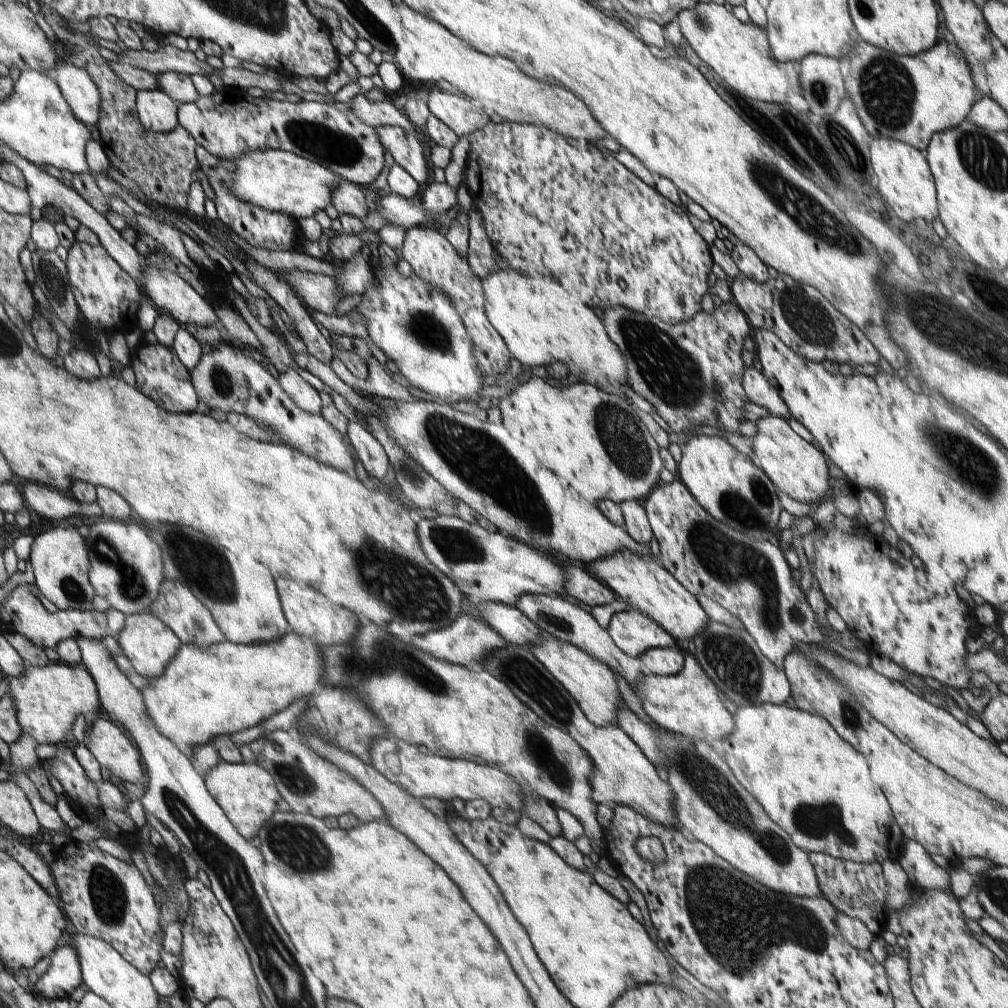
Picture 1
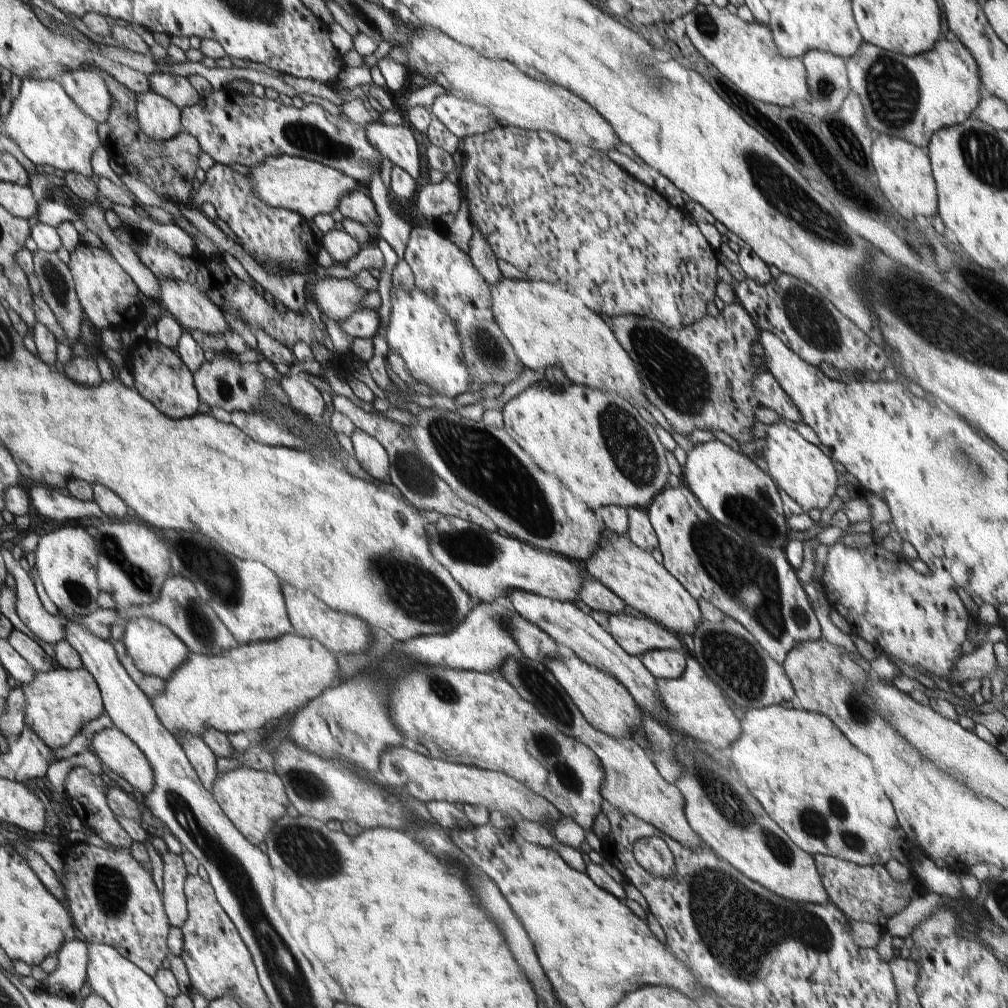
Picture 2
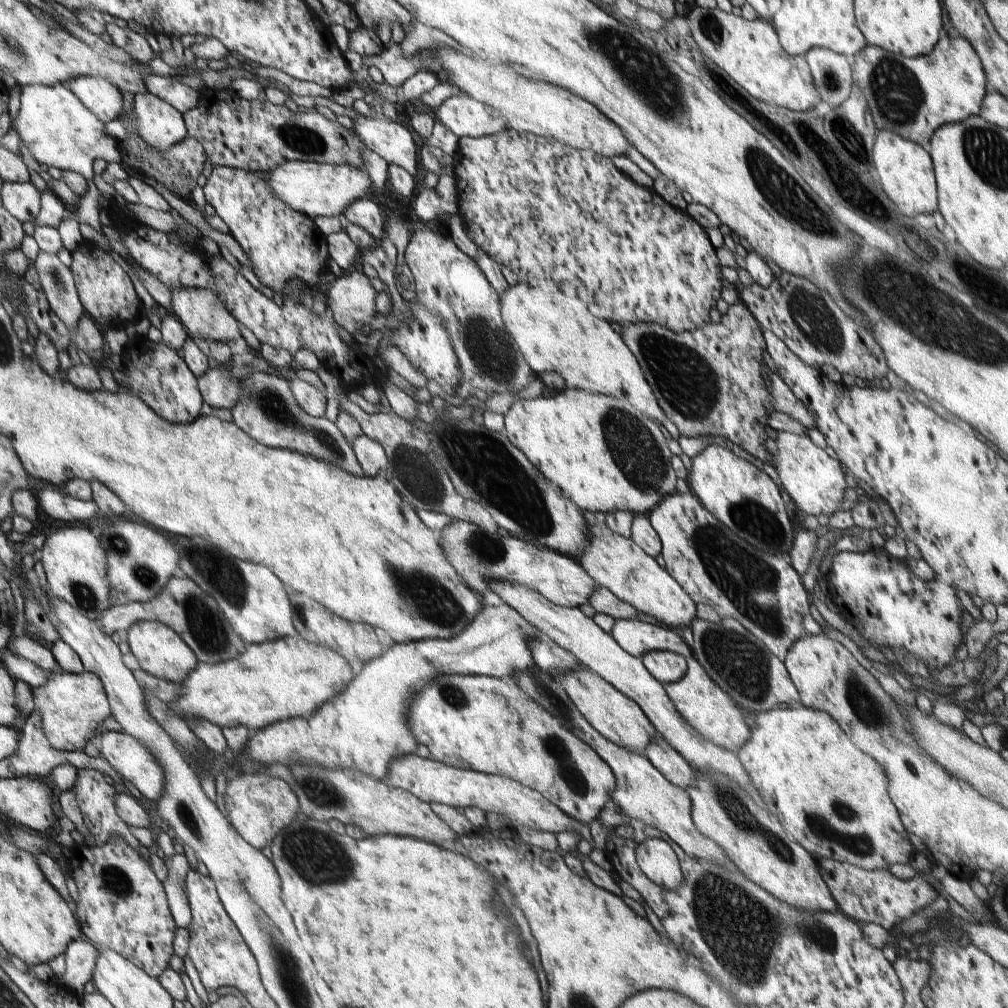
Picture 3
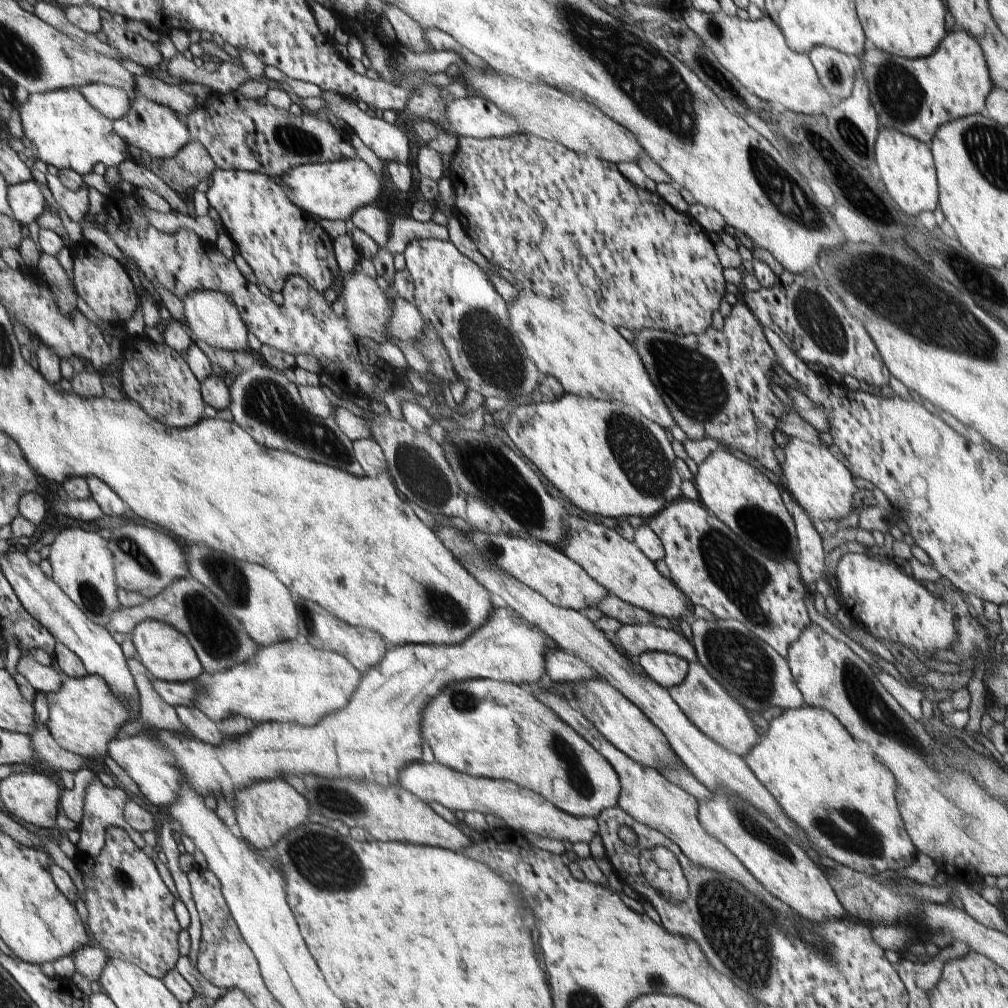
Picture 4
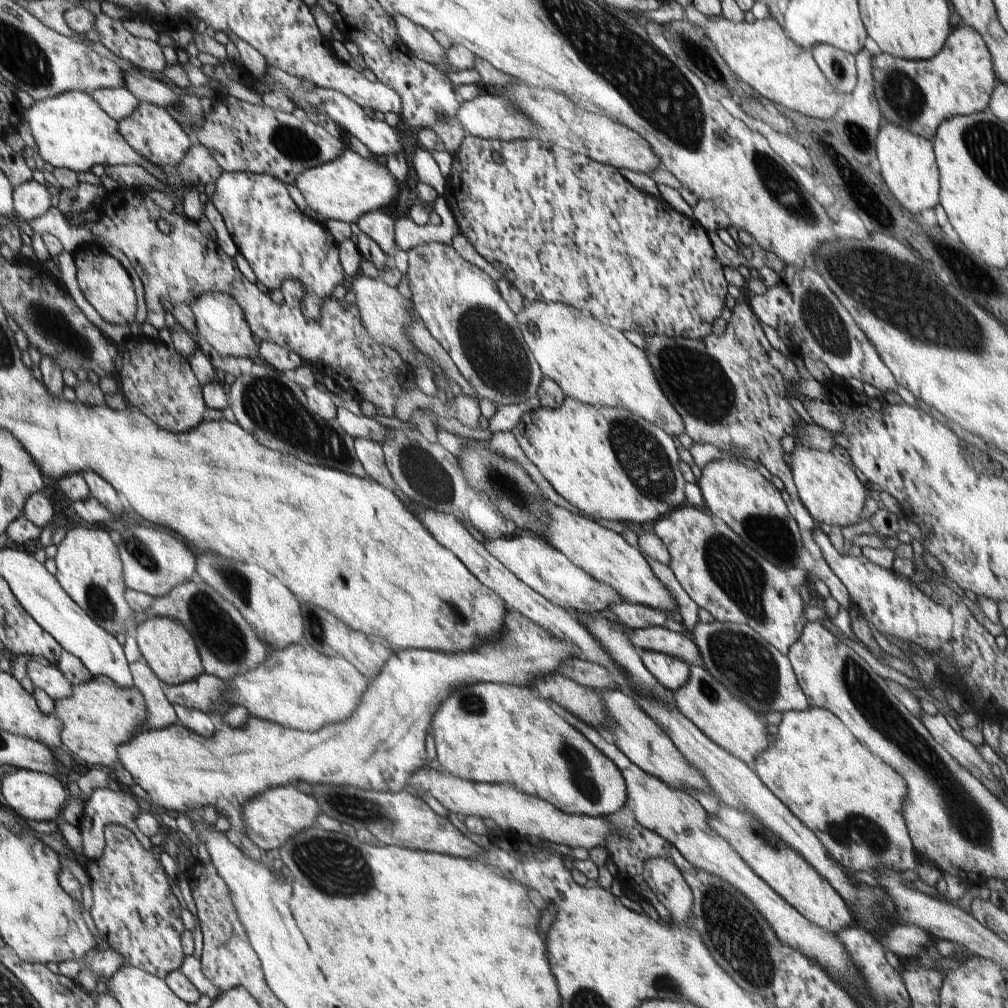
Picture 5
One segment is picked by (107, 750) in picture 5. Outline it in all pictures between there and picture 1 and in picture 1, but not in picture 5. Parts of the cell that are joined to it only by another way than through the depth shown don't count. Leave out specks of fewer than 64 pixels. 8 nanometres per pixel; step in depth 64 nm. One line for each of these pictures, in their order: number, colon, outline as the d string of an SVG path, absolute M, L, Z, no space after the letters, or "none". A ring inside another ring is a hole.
1: M23 660L23 674L17 678L7 678L9 692L5 696L11 696L15 704L15 716L17 724L21 728L21 736L31 736L37 744L57 744L65 736L65 732L71 728L71 722L77 714L97 714L101 712L99 694L95 692L97 686L93 686L93 676L85 672L83 666L65 666L61 662L49 662L45 666L31 666Z
2: M53 666L53 670L37 672L31 682L17 684L25 696L25 728L31 728L41 742L45 742L51 748L67 744L83 722L89 722L105 712L99 686L95 686L97 680L93 674L85 668L79 670L67 670Z
3: M55 670L43 686L31 690L31 698L33 698L31 714L39 716L43 736L59 752L79 752L83 742L91 736L93 728L105 716L111 716L111 706L99 676L85 670L81 674L67 674Z
4: M61 676L61 686L55 692L43 694L47 702L47 728L51 738L61 750L79 754L87 760L101 760L107 754L107 744L117 736L117 728L129 720L125 706L113 696L103 676L83 676L65 678Z

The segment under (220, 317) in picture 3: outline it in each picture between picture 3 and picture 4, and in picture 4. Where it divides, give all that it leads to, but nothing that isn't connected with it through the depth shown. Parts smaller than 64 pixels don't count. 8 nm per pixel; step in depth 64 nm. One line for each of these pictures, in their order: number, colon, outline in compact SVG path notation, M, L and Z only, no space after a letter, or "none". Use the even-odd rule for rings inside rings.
4: M211 290L189 292L185 298L181 298L181 310L193 342L199 340L213 348L229 350L229 352L247 350L247 328L241 320L239 308L223 292L211 292Z

